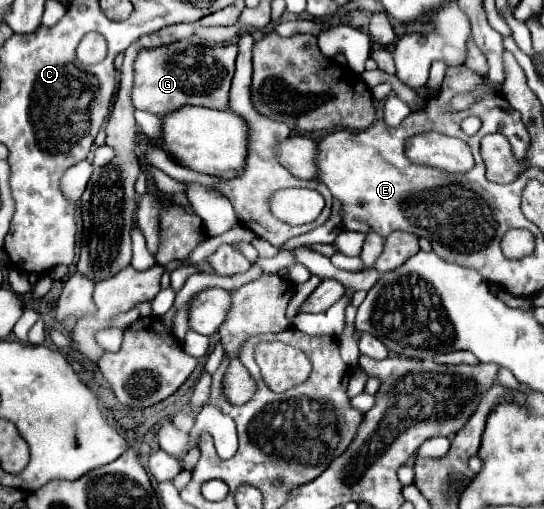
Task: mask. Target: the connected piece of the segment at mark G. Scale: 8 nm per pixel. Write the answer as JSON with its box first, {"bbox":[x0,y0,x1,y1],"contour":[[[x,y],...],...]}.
{"bbox":[132,41,238,117],"contour":[[[178,41],[168,47],[140,51],[134,63],[136,71],[132,91],[134,107],[150,111],[158,117],[184,105],[228,109],[228,91],[234,75],[236,55],[238,49],[234,43],[220,47],[206,47],[206,45],[192,45],[188,41]]]}

